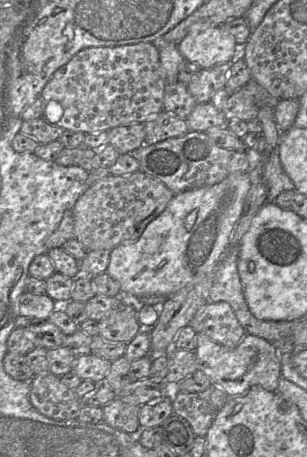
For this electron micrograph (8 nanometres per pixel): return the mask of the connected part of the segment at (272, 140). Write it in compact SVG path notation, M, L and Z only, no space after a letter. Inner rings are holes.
M262 106L257 118L266 139L265 151L260 156L261 165L251 165L247 173L231 174L215 185L174 194L162 213L147 224L137 240L119 244L110 251L106 273L119 282L122 295L132 298L169 296L196 282L221 260L251 185L263 181L267 157L278 148L281 132L274 118L274 108Z

